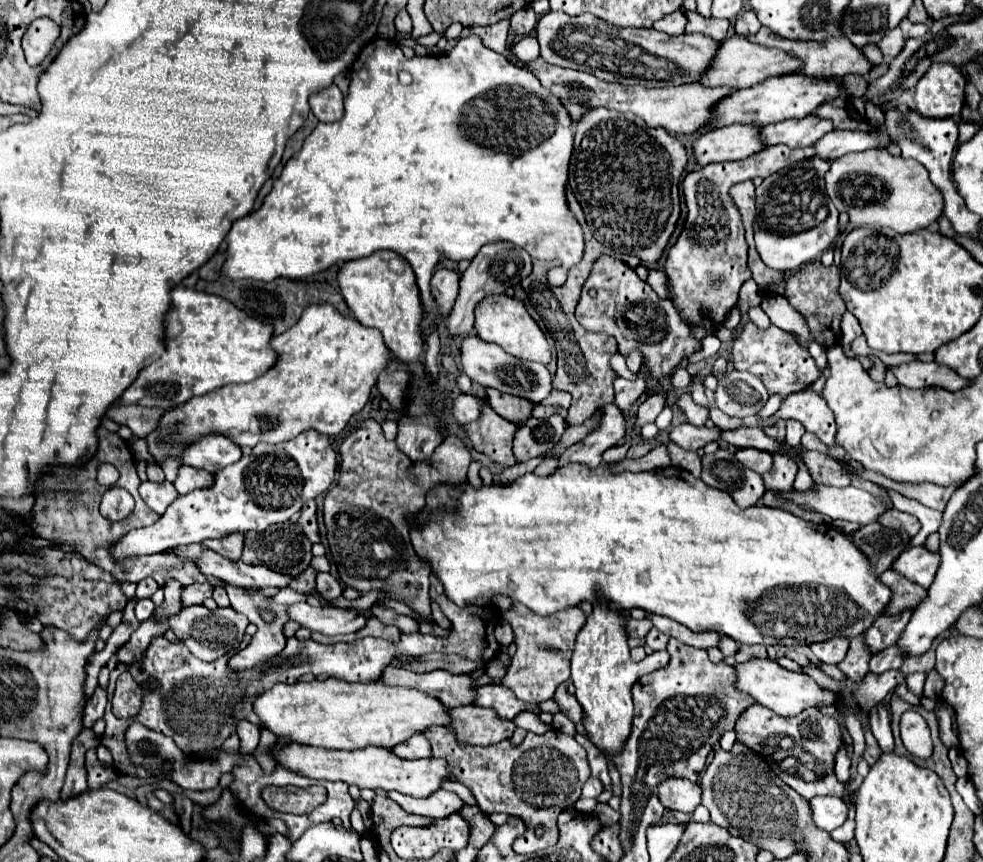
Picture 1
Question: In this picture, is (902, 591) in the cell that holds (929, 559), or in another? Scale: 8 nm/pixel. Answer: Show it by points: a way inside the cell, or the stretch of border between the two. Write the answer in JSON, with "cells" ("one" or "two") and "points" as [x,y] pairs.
{"cells":"two","points":[[891,568],[893,571],[901,574],[902,578],[907,578],[910,582],[916,583],[926,590]]}

